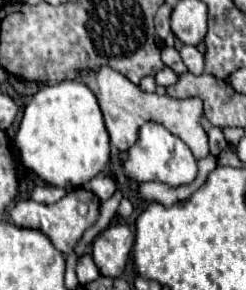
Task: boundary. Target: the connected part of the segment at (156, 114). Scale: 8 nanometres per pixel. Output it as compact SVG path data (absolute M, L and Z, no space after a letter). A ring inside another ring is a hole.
M101 67L95 73L81 73L81 81L87 83L89 89L95 93L95 97L101 105L103 117L105 117L105 125L107 125L111 143L119 151L127 151L129 147L133 147L133 143L137 141L137 131L147 121L157 121L165 129L169 129L173 135L177 135L181 141L185 141L187 147L191 149L191 153L195 155L195 159L203 159L209 155L209 135L207 135L207 129L203 127L205 113L203 113L201 99L197 99L197 97L171 99L167 95L145 93L137 85L133 85L127 77L113 71L111 67Z

